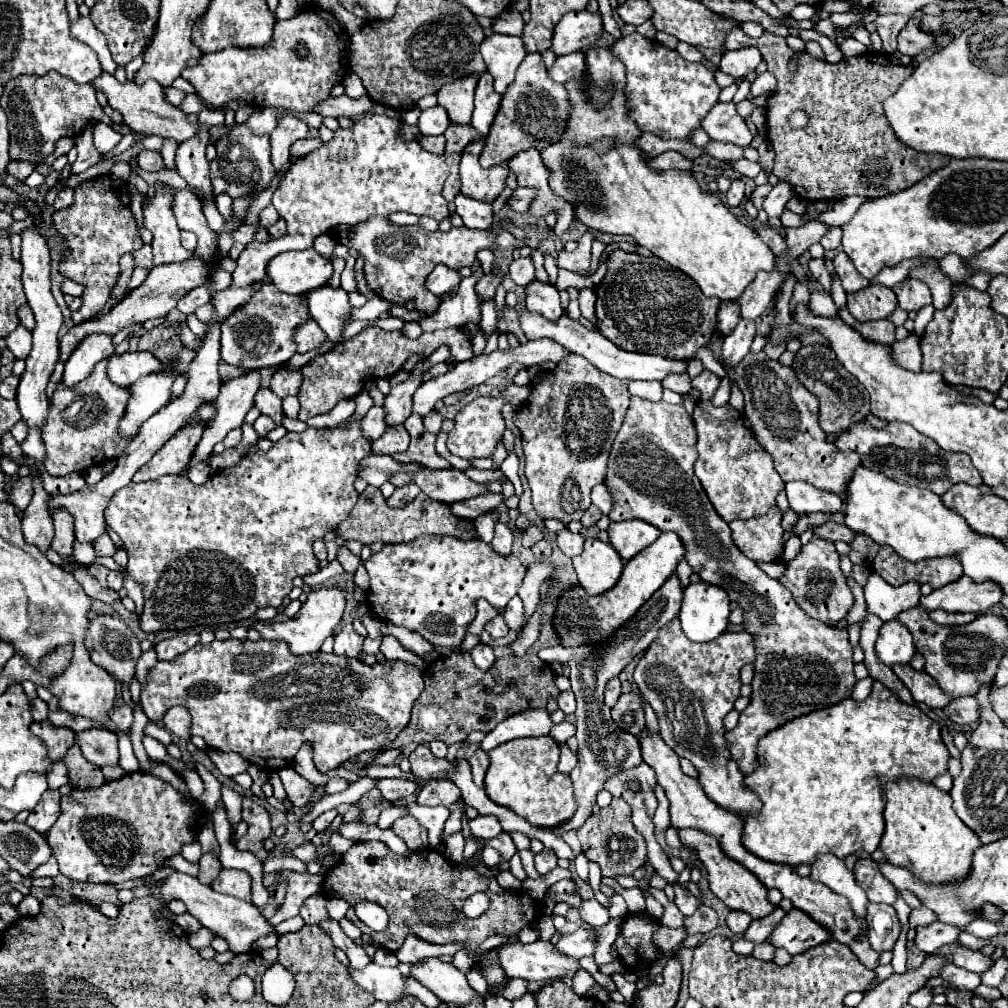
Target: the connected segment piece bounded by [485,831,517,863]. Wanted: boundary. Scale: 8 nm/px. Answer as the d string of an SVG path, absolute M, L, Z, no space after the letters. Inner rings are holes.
M503 831L503 833L497 835L495 839L487 841L485 845L491 845L493 849L497 849L499 855L501 855L501 861L503 861L503 863L507 863L507 861L513 857L513 853L517 851L517 849L515 849L515 843L513 843L513 839L511 839L511 835L509 835L507 831Z

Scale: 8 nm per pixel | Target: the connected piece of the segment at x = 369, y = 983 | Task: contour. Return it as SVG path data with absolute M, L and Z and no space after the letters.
M369 963L363 971L353 967L347 967L347 971L351 979L359 987L369 991L375 999L381 999L387 1003L403 999L403 975L399 969L387 969L387 967Z

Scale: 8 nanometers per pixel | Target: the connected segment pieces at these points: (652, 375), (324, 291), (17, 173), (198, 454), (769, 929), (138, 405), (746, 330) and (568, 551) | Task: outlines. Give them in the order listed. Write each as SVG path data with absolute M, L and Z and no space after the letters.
M531 311L521 313L521 329L525 331L527 339L541 339L541 337L551 337L569 351L575 351L577 355L589 359L599 371L605 371L613 377L619 379L655 379L663 381L667 375L673 373L687 373L689 369L689 359L667 359L661 355L647 355L647 353L627 353L621 347L617 347L613 341L605 339L599 331L591 331L583 327L581 323L571 321L569 317L561 317L557 323L547 323L541 315L535 315Z
M319 287L307 293L307 303L313 321L317 321L319 327L323 327L323 331L327 333L327 337L337 343L351 321L349 295L341 287Z
M11 161L7 165L7 173L13 175L19 183L23 183L31 171L33 171L33 165L27 163L27 161Z
M249 371L241 377L235 377L227 381L221 387L219 399L215 401L215 417L205 425L203 437L197 445L197 449L191 455L189 469L195 467L197 463L207 463L215 443L223 441L225 435L231 429L237 429L243 425L245 415L253 407L253 397L259 391L259 371Z
M777 909L777 911L773 911L767 919L757 919L757 921L753 921L753 923L749 925L749 929L743 933L743 939L751 941L751 943L763 943L763 941L767 941L767 937L769 937L769 935L773 933L773 929L779 925L779 921L783 919L783 915L785 915L785 911Z
M155 373L147 375L133 383L131 387L131 401L121 421L123 437L131 437L137 433L141 423L157 413L169 399L169 389L175 381L175 373Z
M741 319L739 325L733 329L733 333L723 339L721 363L727 371L727 375L725 375L727 379L729 379L729 373L735 371L735 367L747 355L751 343L753 343L753 337L755 337L755 323L747 323L745 319Z
M563 529L557 533L557 547L567 555L567 557L575 557L583 551L583 543L585 537L581 533L571 533L569 529Z

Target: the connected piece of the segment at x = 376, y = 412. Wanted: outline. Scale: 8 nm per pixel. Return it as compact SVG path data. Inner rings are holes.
M371 407L369 413L361 419L361 435L371 443L379 439L385 433L385 423L383 423L383 407Z

